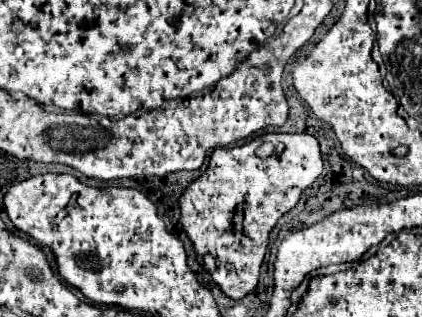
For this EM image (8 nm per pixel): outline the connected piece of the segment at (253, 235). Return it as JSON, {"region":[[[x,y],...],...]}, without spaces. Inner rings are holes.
{"region":[[[265,133],[261,137],[255,137],[247,141],[241,147],[223,147],[215,149],[209,159],[207,171],[195,179],[179,197],[179,209],[181,209],[181,225],[187,237],[193,243],[193,249],[197,253],[197,261],[203,259],[203,255],[213,255],[217,269],[213,271],[213,281],[219,285],[219,289],[231,297],[231,299],[243,299],[247,293],[251,293],[259,281],[259,269],[267,251],[269,233],[279,221],[283,213],[293,209],[303,193],[323,171],[323,161],[319,153],[319,143],[313,135],[307,133]],[[271,141],[277,145],[275,153],[267,159],[261,159],[255,155],[255,149],[263,143]],[[241,209],[239,217],[239,229],[235,229],[235,211]]]}

